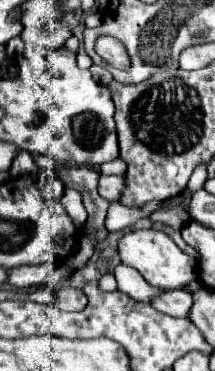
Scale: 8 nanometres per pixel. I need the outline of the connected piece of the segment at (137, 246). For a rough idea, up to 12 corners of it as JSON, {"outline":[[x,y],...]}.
{"outline":[[163,231],[119,241],[121,263],[153,287],[197,279],[197,263]]}

